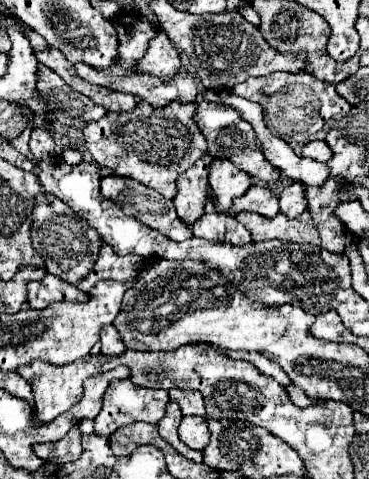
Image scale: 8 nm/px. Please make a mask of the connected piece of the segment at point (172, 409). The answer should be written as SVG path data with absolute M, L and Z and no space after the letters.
M171 401L171 403L167 405L165 417L163 417L161 423L157 425L157 427L159 427L159 435L161 435L169 445L173 445L173 447L177 449L177 453L181 453L185 459L191 459L191 461L195 461L195 463L201 463L201 461L203 461L203 453L189 449L189 447L179 439L179 435L177 435L177 427L179 427L179 423L181 423L181 417L183 417L183 415L181 415L181 411L179 411L179 405Z

